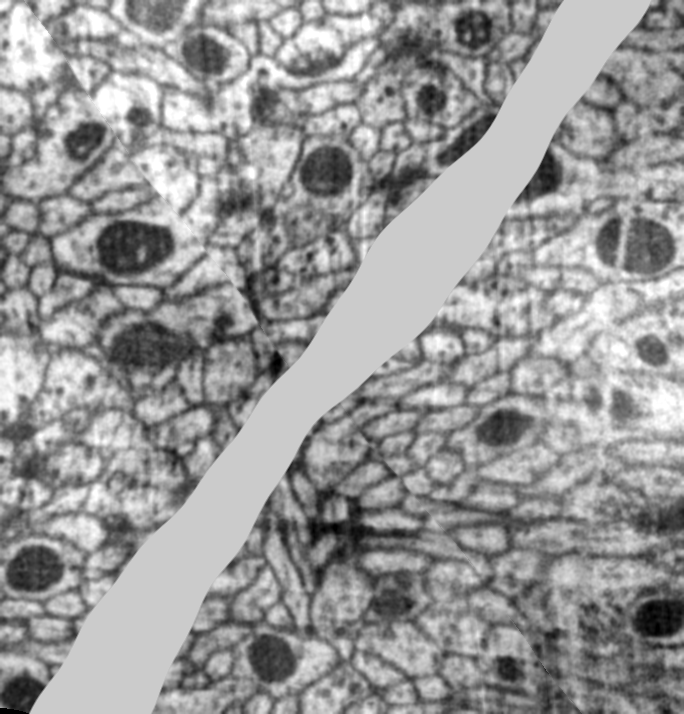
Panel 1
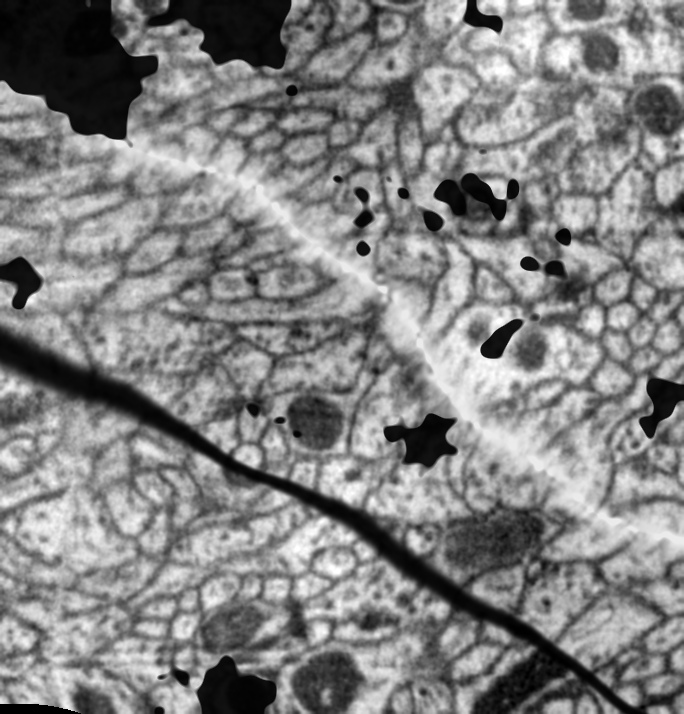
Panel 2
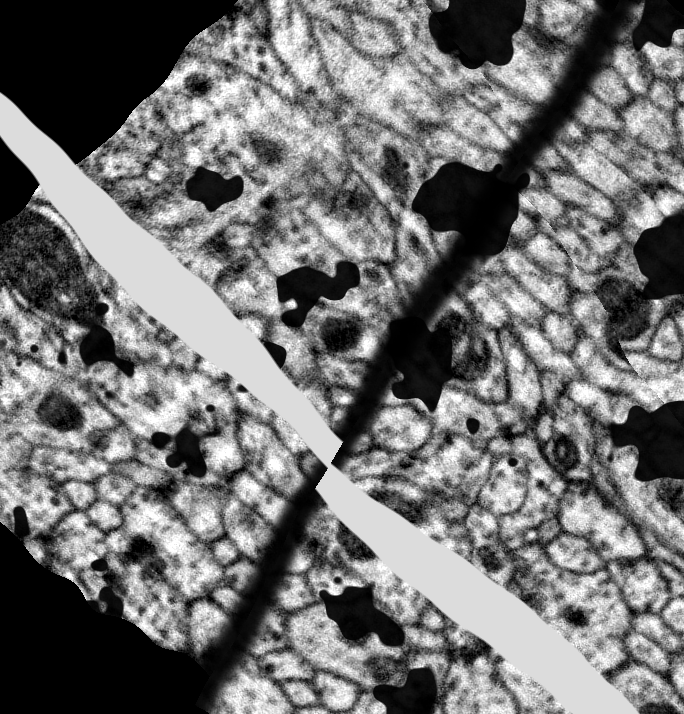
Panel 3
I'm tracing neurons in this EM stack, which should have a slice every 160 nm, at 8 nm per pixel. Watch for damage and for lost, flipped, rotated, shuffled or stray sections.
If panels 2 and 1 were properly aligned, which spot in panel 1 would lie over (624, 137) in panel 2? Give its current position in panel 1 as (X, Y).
(14, 442)

